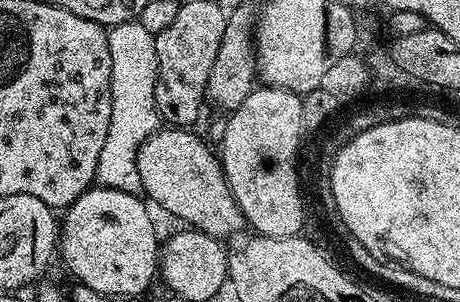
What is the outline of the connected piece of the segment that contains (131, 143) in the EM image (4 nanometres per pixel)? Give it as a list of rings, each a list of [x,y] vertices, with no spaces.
[[[139,20],[123,22],[108,30],[110,44],[110,128],[98,156],[96,182],[106,188],[139,195],[138,148],[161,129],[162,119],[154,100],[154,84],[158,80],[156,35],[146,32]]]

